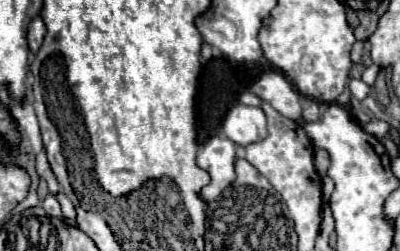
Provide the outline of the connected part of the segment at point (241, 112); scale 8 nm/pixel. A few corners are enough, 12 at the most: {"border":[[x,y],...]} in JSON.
{"border":[[238,103],[228,111],[222,131],[234,143],[266,137],[260,107]]}

